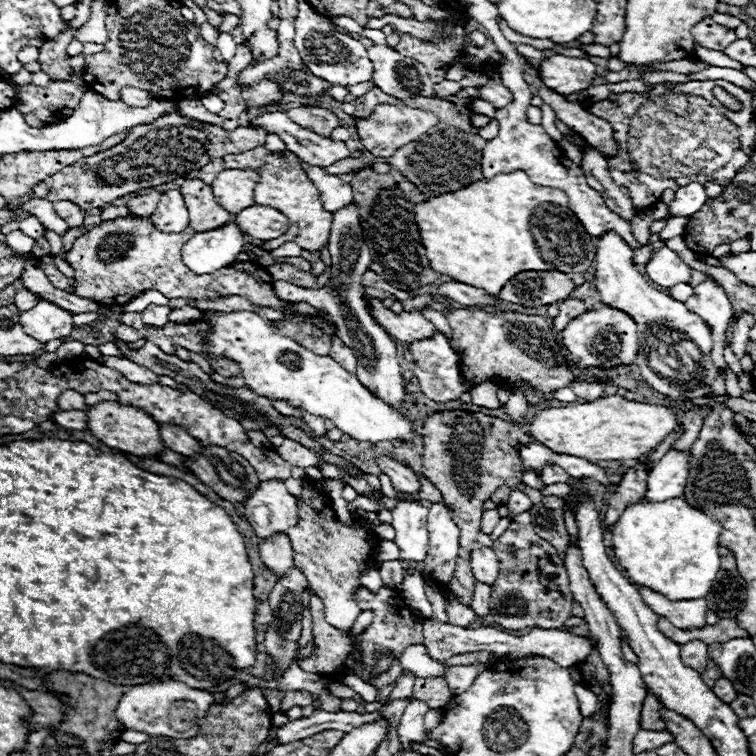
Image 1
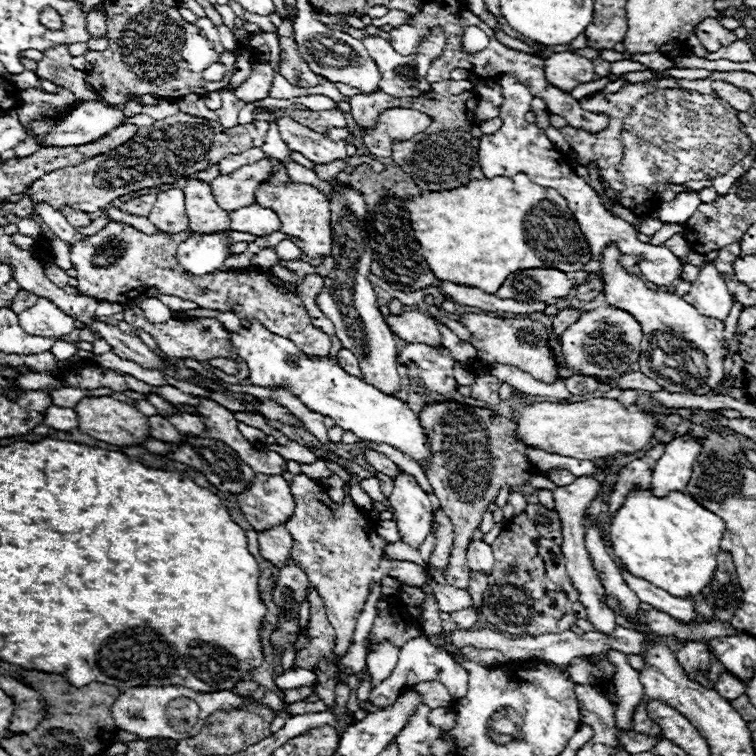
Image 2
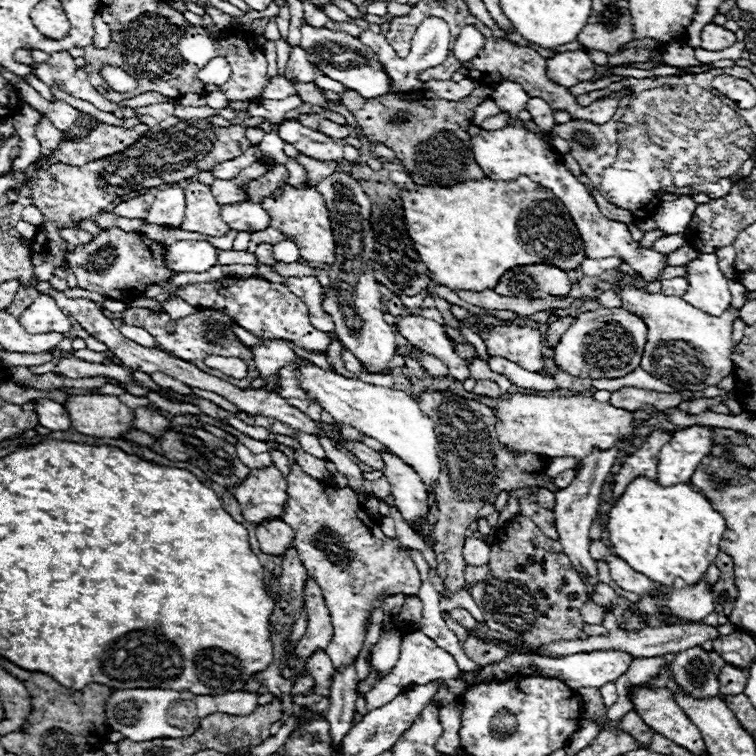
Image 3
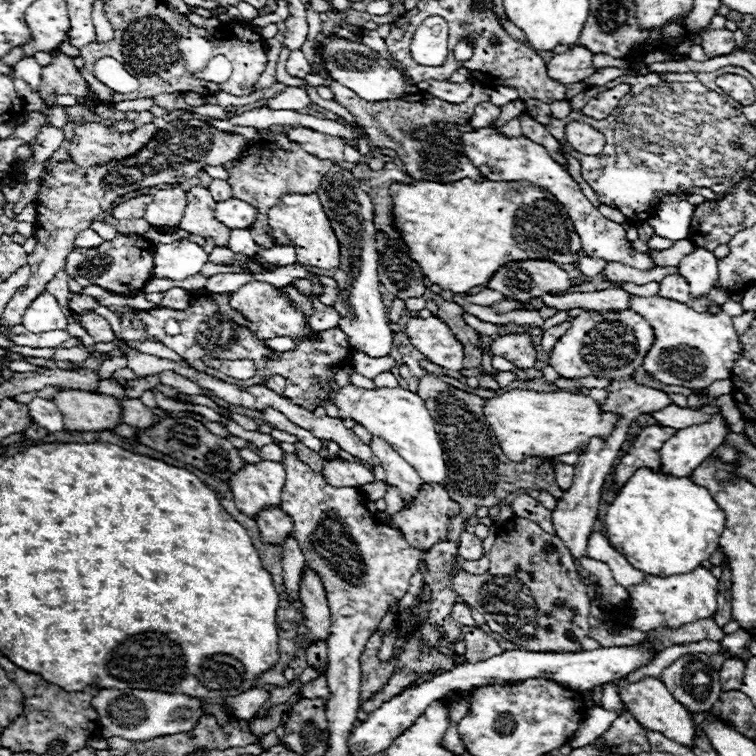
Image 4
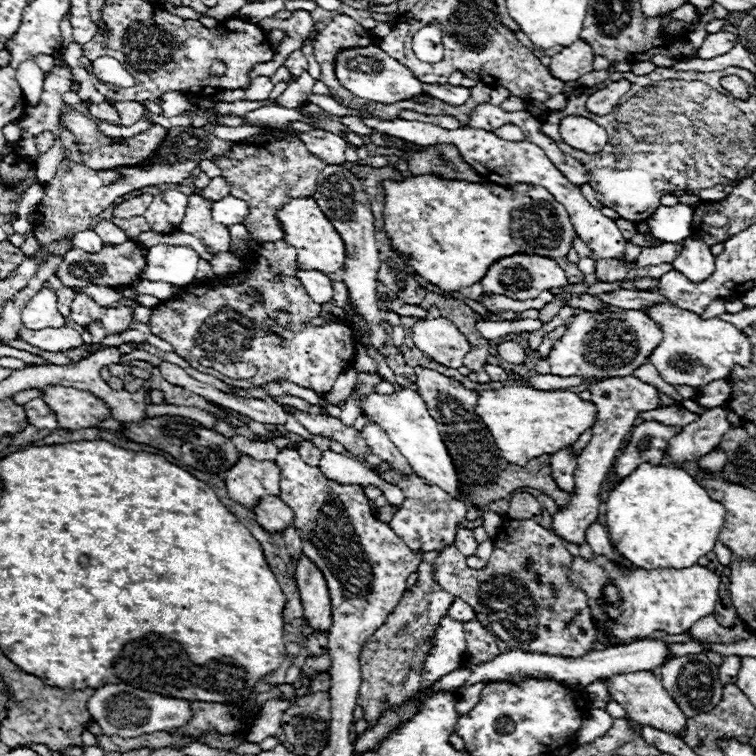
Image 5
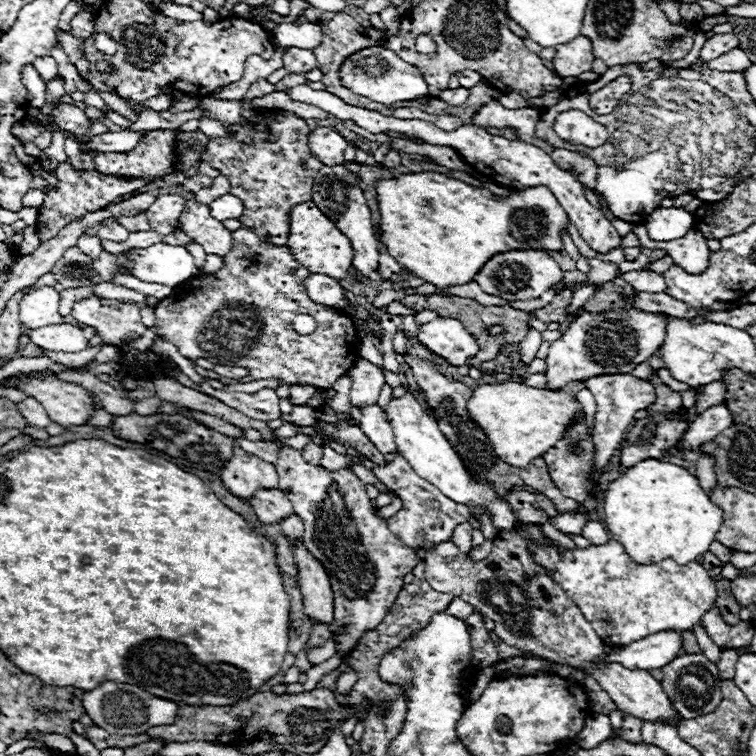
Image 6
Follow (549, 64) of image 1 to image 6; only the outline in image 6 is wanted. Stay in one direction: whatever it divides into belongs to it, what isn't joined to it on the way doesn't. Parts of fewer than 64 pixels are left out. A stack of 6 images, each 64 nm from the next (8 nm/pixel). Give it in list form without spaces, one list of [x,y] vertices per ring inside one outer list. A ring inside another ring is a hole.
[[[576,36],[576,40],[570,40],[568,44],[556,46],[556,56],[552,60],[554,70],[560,78],[566,76],[580,76],[582,72],[592,70],[592,44],[586,36]]]

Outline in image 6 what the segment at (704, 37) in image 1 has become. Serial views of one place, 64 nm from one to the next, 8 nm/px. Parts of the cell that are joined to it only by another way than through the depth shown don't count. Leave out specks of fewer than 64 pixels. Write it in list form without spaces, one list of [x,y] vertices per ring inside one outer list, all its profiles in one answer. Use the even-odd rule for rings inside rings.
[[[714,34],[712,38],[706,40],[704,48],[700,50],[700,60],[702,62],[716,60],[734,48],[738,48],[738,38],[734,34]]]

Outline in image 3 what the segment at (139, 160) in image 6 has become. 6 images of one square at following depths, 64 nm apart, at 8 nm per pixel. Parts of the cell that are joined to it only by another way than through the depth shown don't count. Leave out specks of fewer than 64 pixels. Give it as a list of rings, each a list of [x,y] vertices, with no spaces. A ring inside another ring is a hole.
[[[98,124],[96,128],[92,128],[92,132],[88,132],[88,136],[80,140],[64,140],[58,146],[56,156],[50,156],[46,162],[48,164],[64,162],[70,166],[82,166],[92,160],[102,160],[104,156],[114,156],[116,152],[124,152],[124,148],[136,144],[136,140],[140,140],[140,136],[144,136],[146,130],[148,126],[144,124],[136,126],[134,130]]]

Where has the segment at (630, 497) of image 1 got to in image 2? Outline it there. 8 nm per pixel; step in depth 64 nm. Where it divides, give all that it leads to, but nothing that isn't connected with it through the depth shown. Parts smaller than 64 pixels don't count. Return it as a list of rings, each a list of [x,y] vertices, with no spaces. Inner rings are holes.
[[[658,442],[650,450],[646,450],[642,458],[632,460],[630,464],[626,464],[618,472],[618,482],[614,484],[614,490],[612,490],[610,500],[608,500],[608,506],[610,506],[610,512],[612,514],[616,512],[616,508],[620,508],[620,504],[624,502],[624,498],[630,492],[632,486],[636,486],[636,484],[642,484],[644,488],[650,486],[656,460],[662,456],[662,452],[664,452],[664,444]]]

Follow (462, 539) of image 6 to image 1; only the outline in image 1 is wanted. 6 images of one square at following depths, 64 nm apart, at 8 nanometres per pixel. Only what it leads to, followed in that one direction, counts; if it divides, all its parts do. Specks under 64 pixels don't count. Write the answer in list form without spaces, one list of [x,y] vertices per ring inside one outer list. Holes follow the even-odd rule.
[[[488,546],[472,550],[472,554],[470,554],[470,566],[472,566],[474,578],[480,580],[480,582],[486,582],[490,586],[494,584],[496,576],[500,574],[498,572],[498,558],[496,558],[494,550],[488,548]]]

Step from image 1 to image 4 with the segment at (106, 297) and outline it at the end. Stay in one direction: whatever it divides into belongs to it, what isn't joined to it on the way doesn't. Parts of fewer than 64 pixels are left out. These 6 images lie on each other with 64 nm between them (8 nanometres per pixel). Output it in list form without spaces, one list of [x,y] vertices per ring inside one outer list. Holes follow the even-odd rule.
[[[120,234],[118,238],[114,238],[110,242],[102,242],[98,248],[92,248],[92,250],[74,248],[66,256],[64,272],[72,280],[76,280],[80,286],[98,284],[98,286],[102,286],[114,294],[132,296],[134,292],[138,292],[148,282],[148,276],[152,270],[152,248],[154,246],[140,236]],[[250,282],[246,286],[242,286],[240,290],[236,290],[232,294],[230,304],[238,310],[242,310],[242,314],[250,320],[248,328],[252,332],[256,332],[260,338],[274,338],[274,336],[306,336],[304,326],[304,318],[300,312],[296,312],[292,306],[286,304],[286,296],[278,294],[276,286],[270,286],[266,282]]]

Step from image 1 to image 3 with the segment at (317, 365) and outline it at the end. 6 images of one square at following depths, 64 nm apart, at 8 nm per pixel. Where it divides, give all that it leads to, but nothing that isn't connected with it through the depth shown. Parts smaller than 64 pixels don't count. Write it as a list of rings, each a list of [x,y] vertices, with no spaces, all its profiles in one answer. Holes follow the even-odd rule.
[[[266,340],[264,344],[252,346],[254,352],[254,364],[260,370],[260,376],[272,376],[278,374],[278,370],[288,364],[294,356],[294,352],[284,344],[284,342],[276,342],[276,340]],[[318,366],[302,368],[302,388],[310,392],[320,406],[334,416],[340,424],[352,424],[356,430],[376,438],[384,446],[388,446],[394,454],[398,454],[406,464],[410,464],[424,484],[432,486],[440,478],[440,458],[436,450],[436,434],[432,428],[432,420],[420,410],[418,400],[408,396],[402,390],[380,388],[372,384],[364,384],[360,380],[350,380],[340,374],[322,370]]]

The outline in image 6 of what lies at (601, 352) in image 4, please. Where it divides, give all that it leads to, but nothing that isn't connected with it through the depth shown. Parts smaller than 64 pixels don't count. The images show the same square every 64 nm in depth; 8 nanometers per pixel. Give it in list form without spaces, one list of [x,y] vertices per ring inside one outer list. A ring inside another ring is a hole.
[[[624,310],[624,312],[584,312],[574,318],[570,328],[558,338],[544,358],[546,362],[546,388],[560,390],[572,380],[586,380],[600,374],[626,374],[632,372],[636,364],[646,362],[666,338],[664,314],[644,312],[644,310]]]

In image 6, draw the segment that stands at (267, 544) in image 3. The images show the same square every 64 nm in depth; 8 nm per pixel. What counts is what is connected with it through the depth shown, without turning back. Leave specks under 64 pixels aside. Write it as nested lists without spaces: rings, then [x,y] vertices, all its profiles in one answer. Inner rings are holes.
[[[280,488],[276,490],[258,490],[252,500],[250,500],[256,516],[260,522],[264,524],[272,524],[282,520],[284,516],[292,514],[292,504],[290,500],[284,496],[284,492],[280,492]]]

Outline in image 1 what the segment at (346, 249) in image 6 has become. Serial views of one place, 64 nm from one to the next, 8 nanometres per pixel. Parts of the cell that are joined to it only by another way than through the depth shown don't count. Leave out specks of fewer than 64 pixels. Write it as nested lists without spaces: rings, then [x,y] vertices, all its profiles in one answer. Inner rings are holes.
[[[252,148],[242,154],[228,154],[222,158],[224,168],[258,168],[260,170],[260,182],[254,188],[254,202],[256,204],[272,204],[272,208],[280,208],[280,212],[286,212],[288,220],[292,220],[288,234],[276,238],[274,242],[264,240],[260,248],[274,250],[282,246],[284,242],[296,242],[300,248],[308,252],[320,252],[330,238],[330,226],[332,226],[332,214],[324,210],[322,206],[322,194],[314,186],[312,180],[308,180],[306,172],[300,168],[298,158],[284,150],[282,154],[268,152],[266,148]]]

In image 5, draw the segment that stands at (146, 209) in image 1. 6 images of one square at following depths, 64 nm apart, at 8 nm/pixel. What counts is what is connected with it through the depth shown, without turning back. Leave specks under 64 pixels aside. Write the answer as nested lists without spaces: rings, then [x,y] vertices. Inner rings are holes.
[[[140,194],[134,196],[118,206],[114,206],[114,216],[116,218],[132,218],[132,216],[142,216],[148,208],[148,204],[152,204],[152,196],[150,194]]]

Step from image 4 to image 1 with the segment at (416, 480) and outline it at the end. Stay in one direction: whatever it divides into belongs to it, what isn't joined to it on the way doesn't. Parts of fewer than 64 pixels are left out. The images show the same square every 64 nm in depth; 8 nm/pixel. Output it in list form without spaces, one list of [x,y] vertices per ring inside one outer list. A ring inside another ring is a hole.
[[[396,494],[398,504],[392,510],[392,526],[396,530],[394,542],[400,546],[402,560],[420,562],[428,552],[428,510],[432,502],[424,500],[420,494],[412,494],[418,498],[418,502],[406,502],[402,500],[402,496],[406,494]]]

